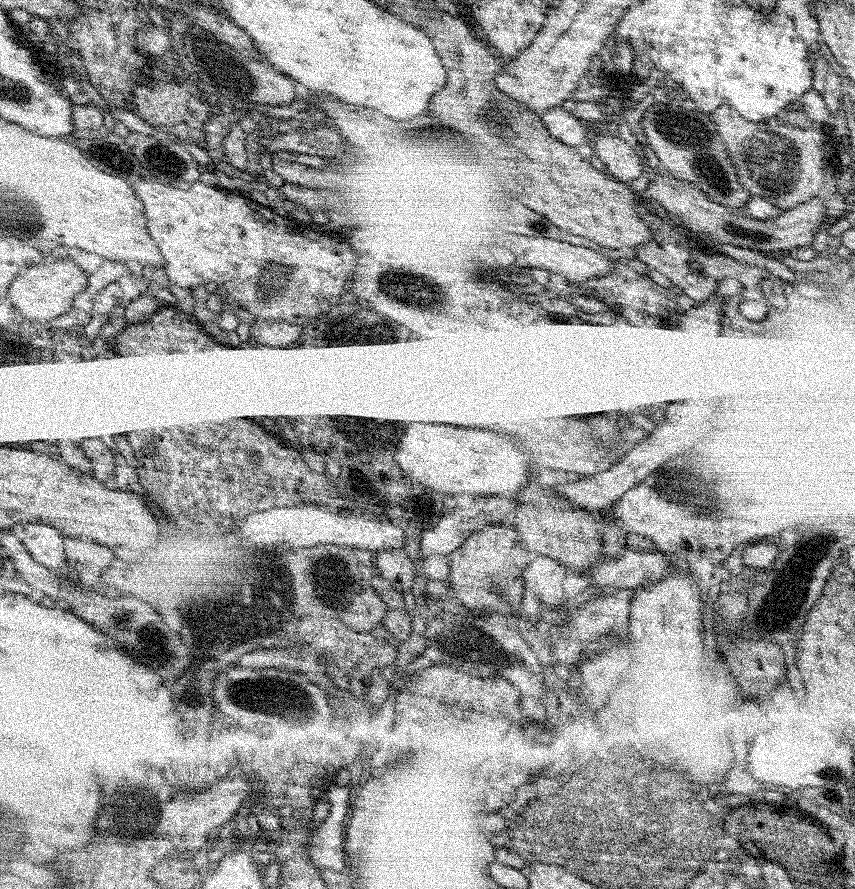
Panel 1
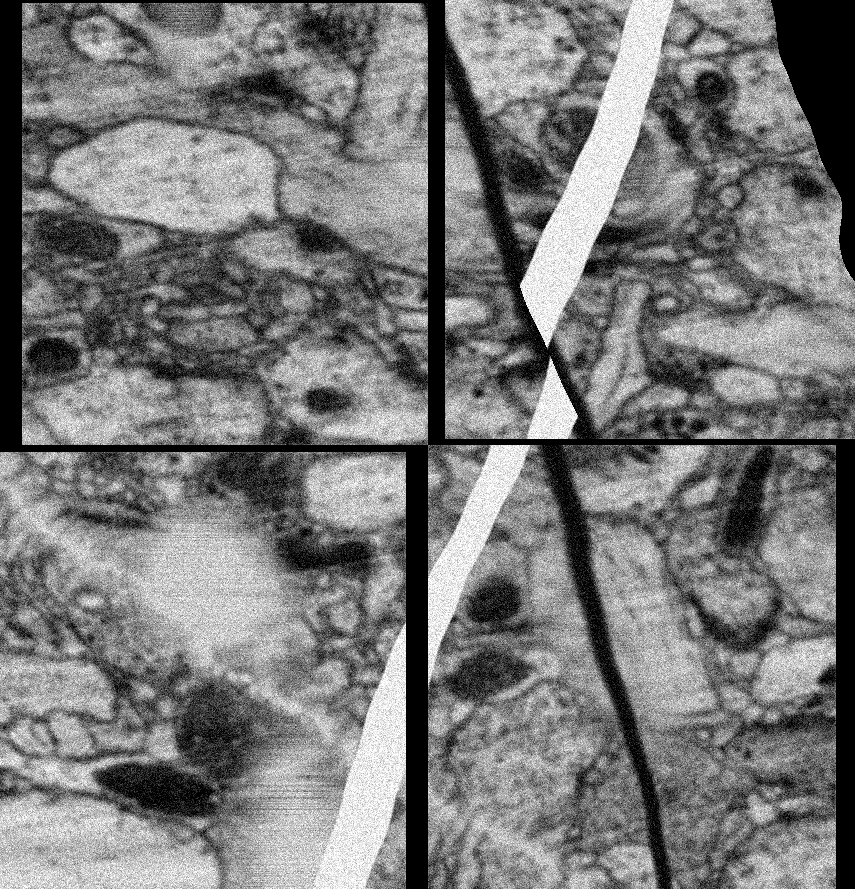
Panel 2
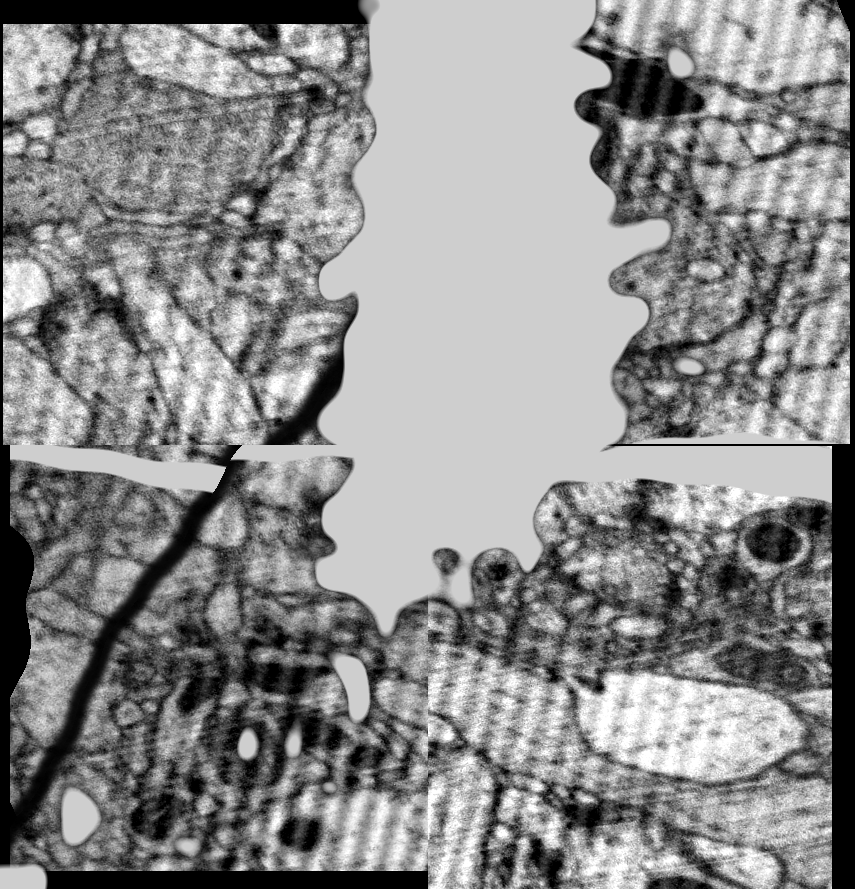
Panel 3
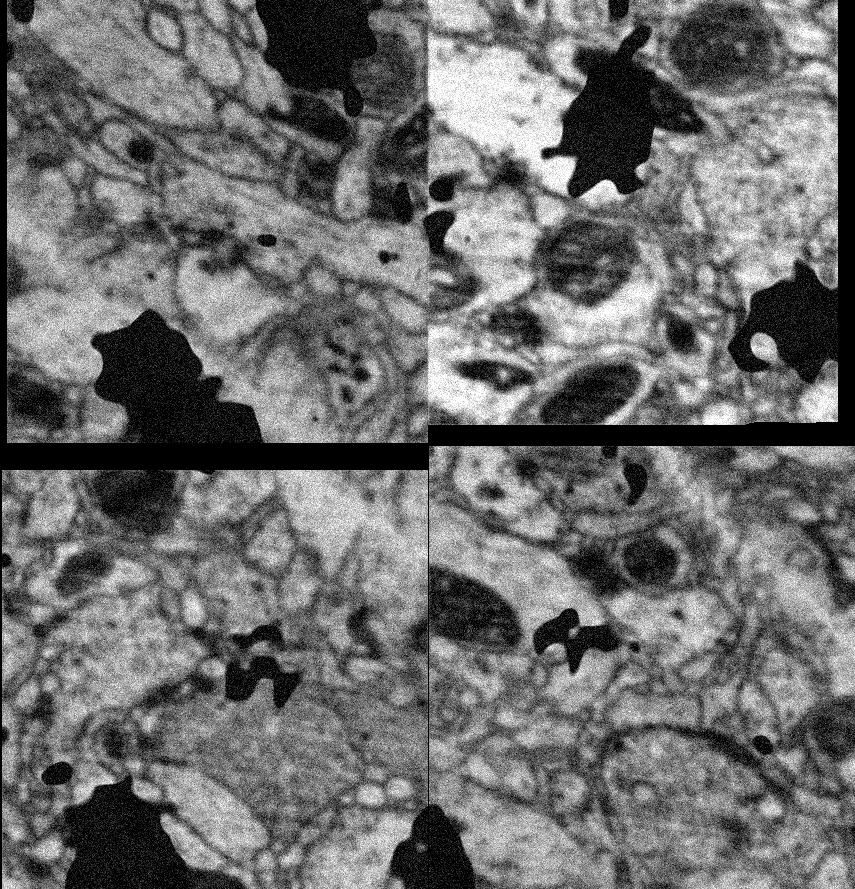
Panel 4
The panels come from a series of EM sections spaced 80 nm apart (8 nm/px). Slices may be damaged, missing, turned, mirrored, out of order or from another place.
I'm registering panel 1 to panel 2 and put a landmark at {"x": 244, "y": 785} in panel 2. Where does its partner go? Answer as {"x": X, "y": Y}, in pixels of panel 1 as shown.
{"x": 225, "y": 663}

